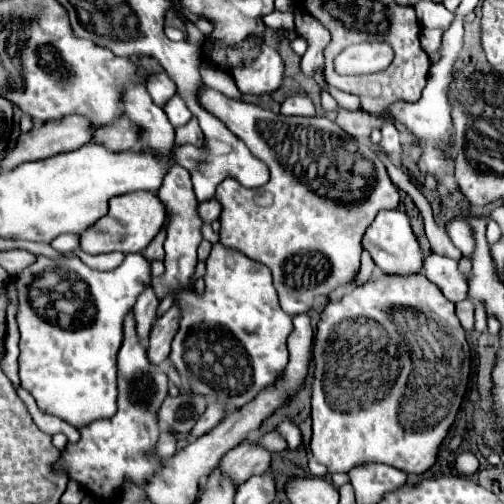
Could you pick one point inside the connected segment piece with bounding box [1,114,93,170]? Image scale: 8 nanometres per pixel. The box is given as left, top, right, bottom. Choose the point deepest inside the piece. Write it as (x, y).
(48, 138)

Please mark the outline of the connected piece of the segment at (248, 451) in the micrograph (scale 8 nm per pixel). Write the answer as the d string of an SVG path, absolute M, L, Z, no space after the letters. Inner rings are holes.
M245 440L231 452L227 452L219 464L223 474L231 476L239 486L253 474L265 474L271 468L271 452L255 440Z

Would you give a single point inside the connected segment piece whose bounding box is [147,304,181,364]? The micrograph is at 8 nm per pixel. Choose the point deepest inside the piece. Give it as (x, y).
(164, 329)

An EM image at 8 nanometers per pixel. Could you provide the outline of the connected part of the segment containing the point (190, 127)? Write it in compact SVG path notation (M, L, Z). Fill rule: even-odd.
M195 116L187 124L175 128L175 142L177 144L193 144L193 146L199 146L197 144L197 138L199 136L201 136L201 128L199 128Z

